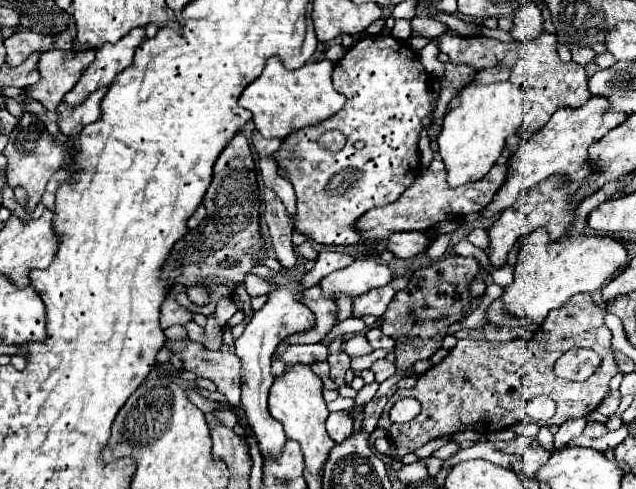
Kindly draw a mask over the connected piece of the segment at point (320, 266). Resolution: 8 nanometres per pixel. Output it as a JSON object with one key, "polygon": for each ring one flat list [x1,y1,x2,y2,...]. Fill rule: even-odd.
{"polygon":[[323,251,319,253,315,265,311,271,307,271,299,283,303,285,304,288,311,288,313,285,317,285,325,275,337,271,337,269,345,269,353,263,353,257,347,255,347,253,335,253,335,251]]}

